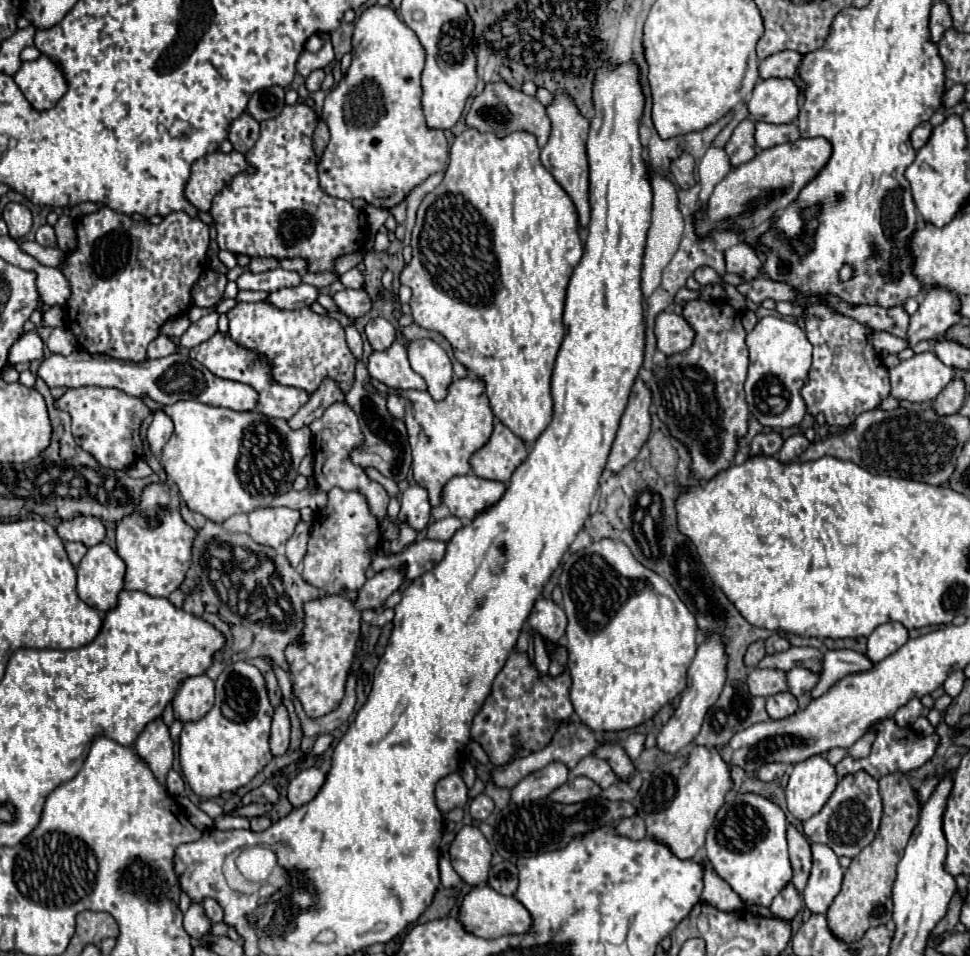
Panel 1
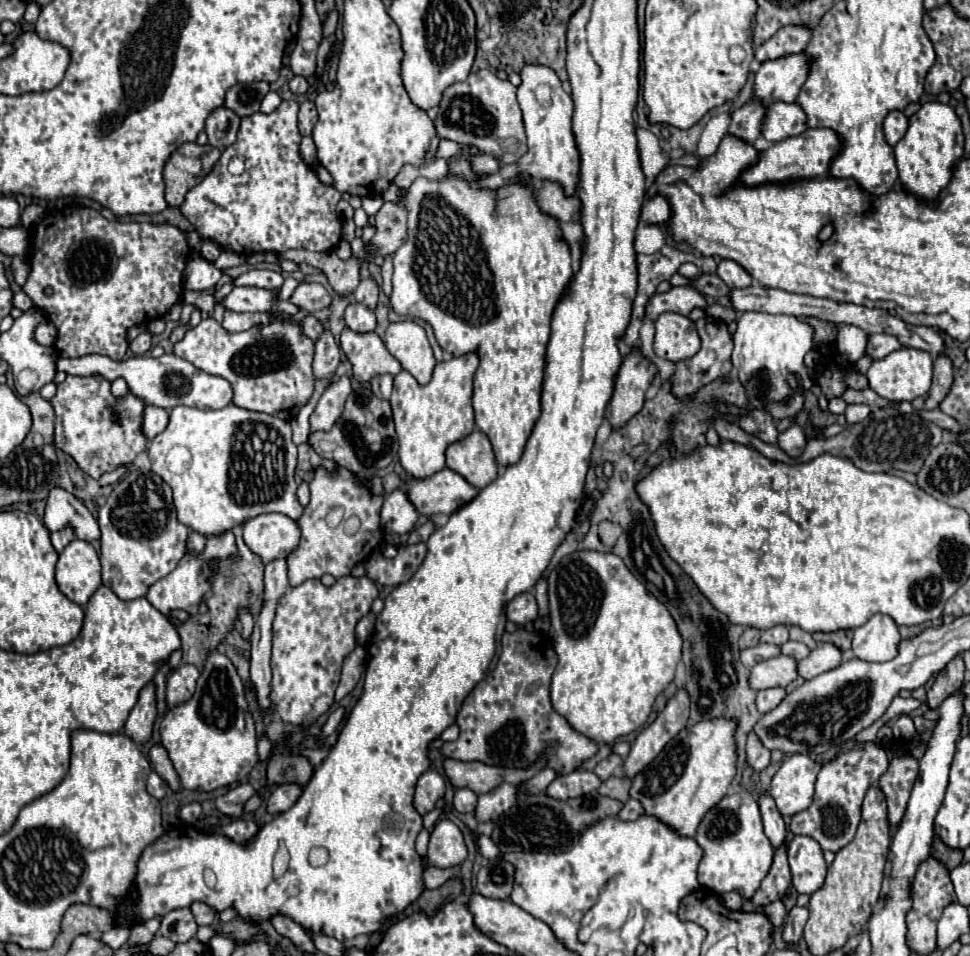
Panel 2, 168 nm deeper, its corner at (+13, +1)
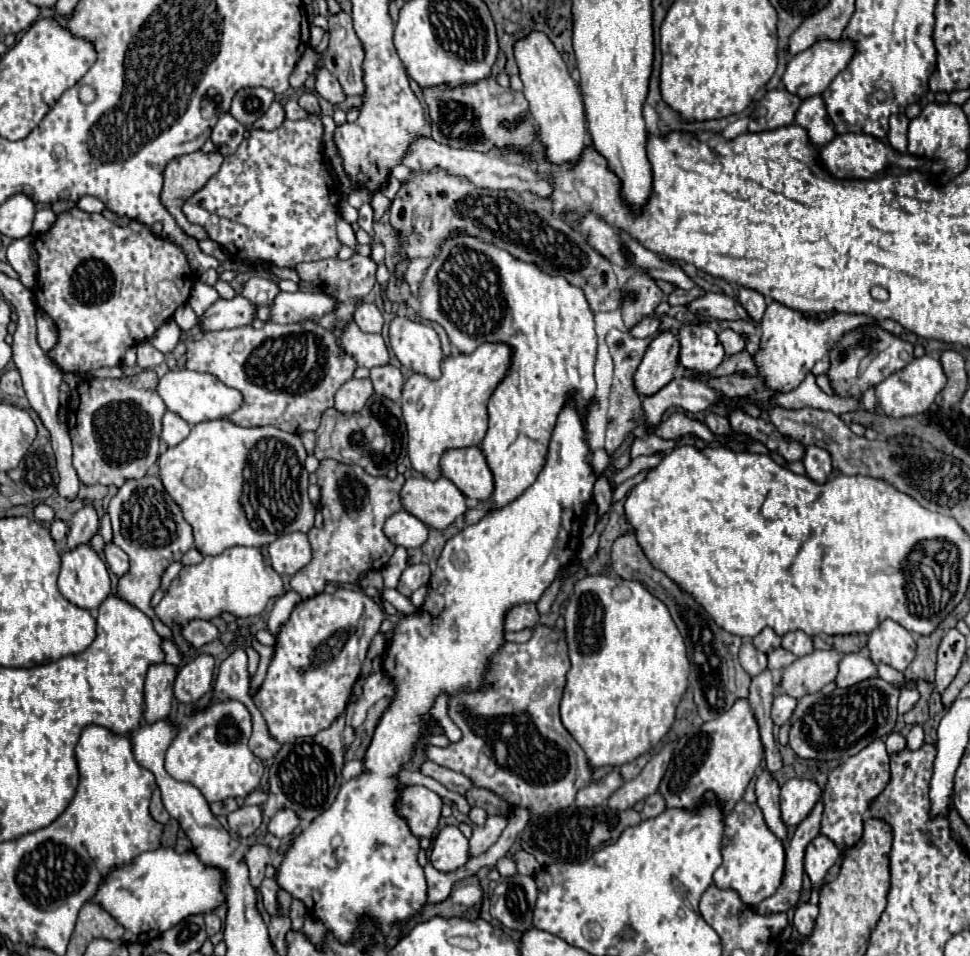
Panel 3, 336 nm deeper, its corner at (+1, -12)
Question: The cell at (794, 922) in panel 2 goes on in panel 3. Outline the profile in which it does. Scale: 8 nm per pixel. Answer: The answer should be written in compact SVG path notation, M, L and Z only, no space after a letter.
M799 903L799 905L795 907L793 923L795 923L799 935L807 937L807 935L813 931L815 919L817 919L817 905L813 905L813 903Z

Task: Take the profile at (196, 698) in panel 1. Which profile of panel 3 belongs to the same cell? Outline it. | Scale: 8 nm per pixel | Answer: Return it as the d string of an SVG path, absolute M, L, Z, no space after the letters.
M199 653L189 663L179 667L173 683L173 693L181 703L199 701L213 683L213 657L209 653Z

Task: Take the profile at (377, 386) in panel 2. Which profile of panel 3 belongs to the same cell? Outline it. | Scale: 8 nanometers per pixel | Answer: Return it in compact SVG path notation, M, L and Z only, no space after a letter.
M385 365L385 367L373 367L369 379L373 381L373 389L377 395L389 397L393 401L397 401L401 397L401 387L403 387L403 377L401 371L393 365Z

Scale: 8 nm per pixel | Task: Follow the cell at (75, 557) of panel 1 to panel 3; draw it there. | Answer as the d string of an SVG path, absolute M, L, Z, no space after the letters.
M87 503L83 509L79 509L73 515L73 523L71 523L71 531L69 531L65 547L73 549L79 543L89 543L91 535L97 531L97 527L99 527L97 511L95 511L95 507L91 503Z

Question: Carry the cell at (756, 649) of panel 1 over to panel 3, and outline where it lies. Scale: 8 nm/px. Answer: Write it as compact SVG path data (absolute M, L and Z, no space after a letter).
M765 627L757 637L753 637L753 645L755 645L759 651L767 653L767 651L777 649L777 647L781 645L781 637L775 635L775 631L773 631L771 627Z

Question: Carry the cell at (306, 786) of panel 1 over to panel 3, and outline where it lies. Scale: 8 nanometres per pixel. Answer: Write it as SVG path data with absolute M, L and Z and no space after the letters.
M281 809L281 811L277 811L277 813L271 817L271 821L269 821L269 825L267 825L267 831L269 831L271 835L283 839L283 837L289 837L297 825L299 825L299 817L295 815L295 811L291 811L291 809Z

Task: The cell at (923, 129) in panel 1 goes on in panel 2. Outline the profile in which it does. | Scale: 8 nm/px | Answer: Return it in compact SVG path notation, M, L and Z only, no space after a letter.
M891 112L887 118L885 118L885 140L887 144L895 146L903 136L905 136L905 130L909 128L909 120L903 112Z

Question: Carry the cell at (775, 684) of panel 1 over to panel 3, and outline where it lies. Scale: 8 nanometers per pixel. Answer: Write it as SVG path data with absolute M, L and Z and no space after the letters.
M817 649L805 657L795 659L783 669L779 679L779 691L801 699L809 693L821 691L837 677L841 653L835 649Z

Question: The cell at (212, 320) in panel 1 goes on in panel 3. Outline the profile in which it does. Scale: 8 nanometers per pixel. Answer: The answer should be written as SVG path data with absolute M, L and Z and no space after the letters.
M195 283L193 291L191 291L191 297L189 297L189 305L193 307L193 311L197 315L201 315L217 299L219 299L219 293L215 291L215 287L205 285L205 283Z

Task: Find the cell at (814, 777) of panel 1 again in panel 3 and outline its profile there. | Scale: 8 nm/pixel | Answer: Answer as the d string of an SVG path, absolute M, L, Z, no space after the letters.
M789 779L781 787L781 819L787 827L799 825L821 797L817 783L807 779Z

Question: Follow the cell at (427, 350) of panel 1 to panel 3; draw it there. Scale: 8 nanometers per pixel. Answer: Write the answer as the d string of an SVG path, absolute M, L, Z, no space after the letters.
M397 315L389 325L389 345L401 365L431 379L441 375L443 351L437 333L423 323Z

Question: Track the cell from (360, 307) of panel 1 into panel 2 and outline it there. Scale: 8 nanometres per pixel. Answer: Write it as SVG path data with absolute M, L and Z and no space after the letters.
M303 282L303 284L297 286L295 294L291 296L291 302L297 304L301 310L317 312L317 310L323 310L323 308L329 308L333 298L331 298L331 294L327 292L325 286L315 284L315 282Z

